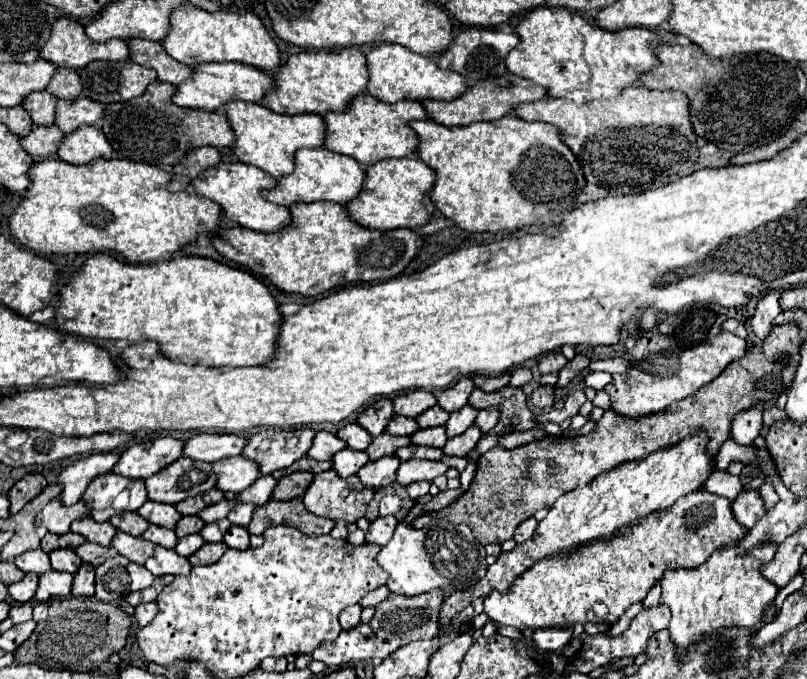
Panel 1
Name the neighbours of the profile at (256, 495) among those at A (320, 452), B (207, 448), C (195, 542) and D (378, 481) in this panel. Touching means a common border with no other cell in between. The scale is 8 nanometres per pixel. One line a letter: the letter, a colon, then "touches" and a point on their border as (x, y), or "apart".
A: apart
B: apart
C: apart
D: apart

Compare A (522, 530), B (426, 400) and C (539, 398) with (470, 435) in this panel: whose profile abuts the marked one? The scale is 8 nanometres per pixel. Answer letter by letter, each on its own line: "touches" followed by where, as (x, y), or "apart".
A: apart
B: apart
C: apart

